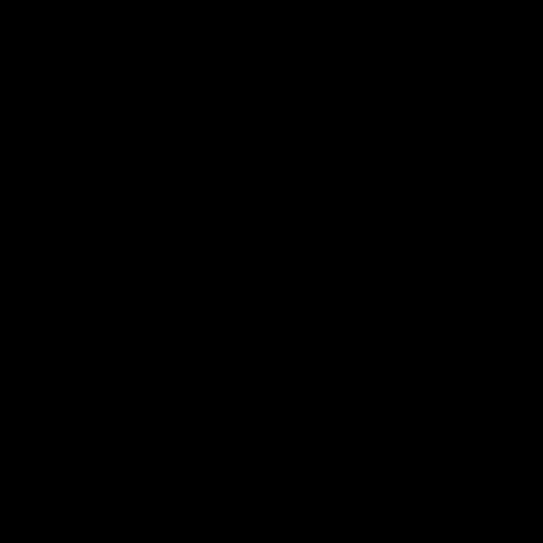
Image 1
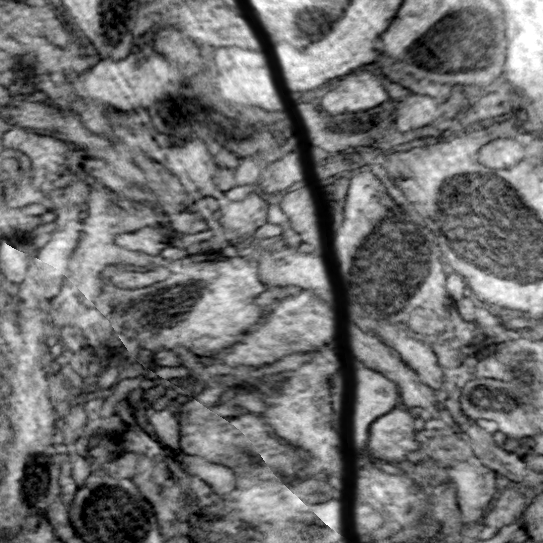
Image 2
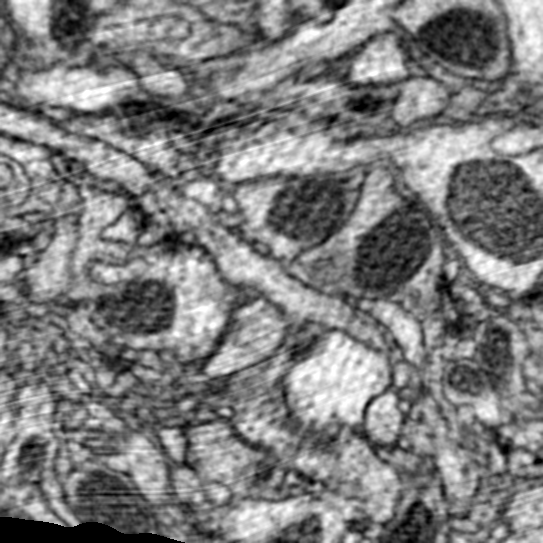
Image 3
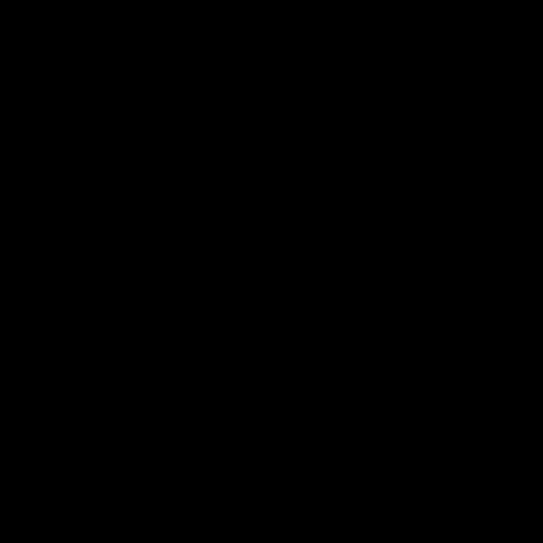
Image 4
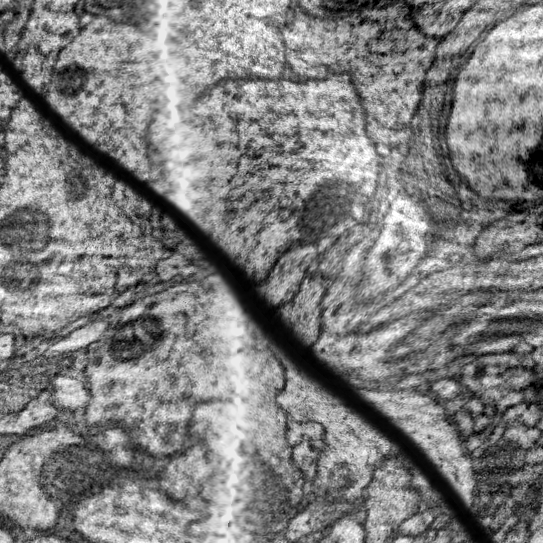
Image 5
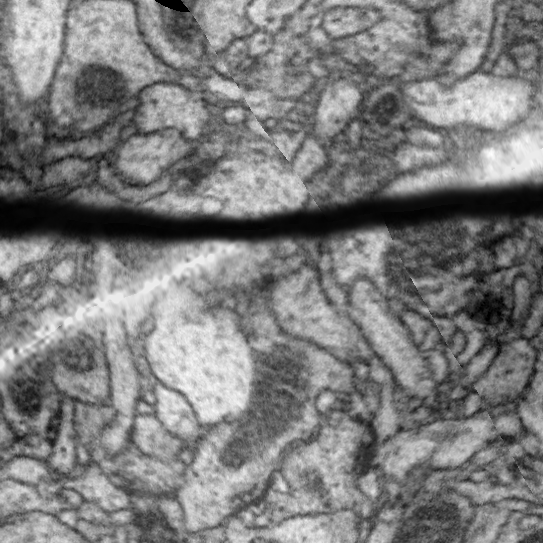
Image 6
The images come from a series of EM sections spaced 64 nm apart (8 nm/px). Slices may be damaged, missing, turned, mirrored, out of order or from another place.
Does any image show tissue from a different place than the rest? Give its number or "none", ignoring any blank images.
5

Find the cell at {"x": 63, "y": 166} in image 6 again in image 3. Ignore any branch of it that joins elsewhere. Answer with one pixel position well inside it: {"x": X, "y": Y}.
{"x": 462, "y": 104}

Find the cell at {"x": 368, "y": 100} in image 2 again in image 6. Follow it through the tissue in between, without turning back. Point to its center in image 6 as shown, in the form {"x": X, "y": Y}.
{"x": 161, "y": 107}

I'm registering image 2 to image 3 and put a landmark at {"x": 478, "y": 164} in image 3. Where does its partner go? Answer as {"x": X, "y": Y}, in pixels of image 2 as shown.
{"x": 464, "y": 178}

